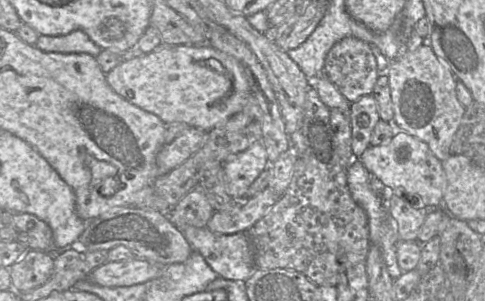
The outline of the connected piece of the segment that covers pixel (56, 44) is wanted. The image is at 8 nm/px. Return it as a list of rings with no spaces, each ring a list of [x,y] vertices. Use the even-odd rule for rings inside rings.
[[[75,30],[66,35],[40,35],[35,46],[44,52],[86,53],[97,57],[101,48],[83,31]]]

